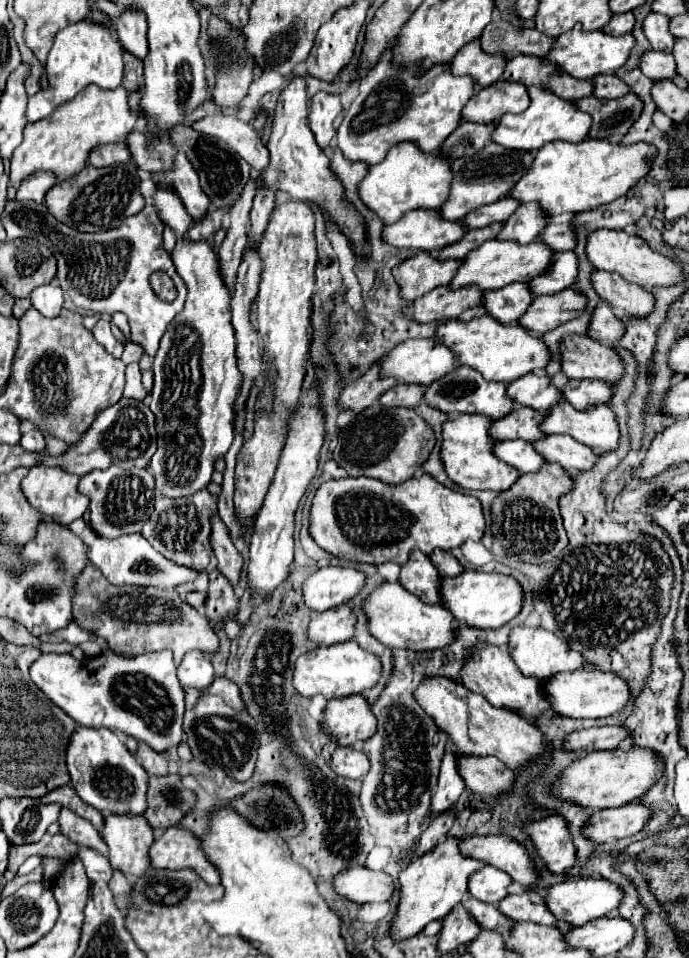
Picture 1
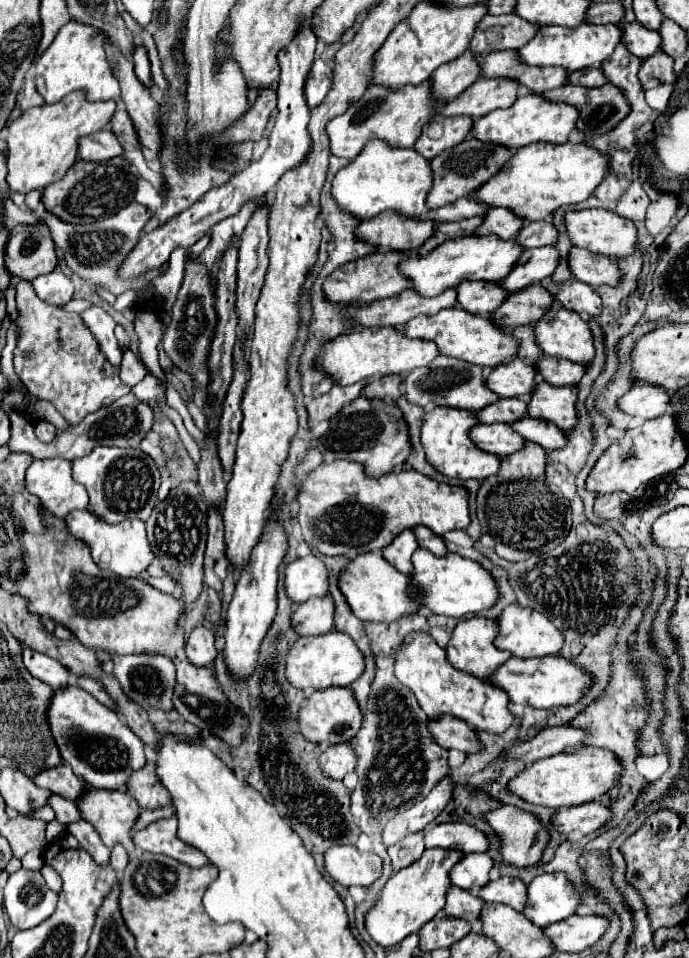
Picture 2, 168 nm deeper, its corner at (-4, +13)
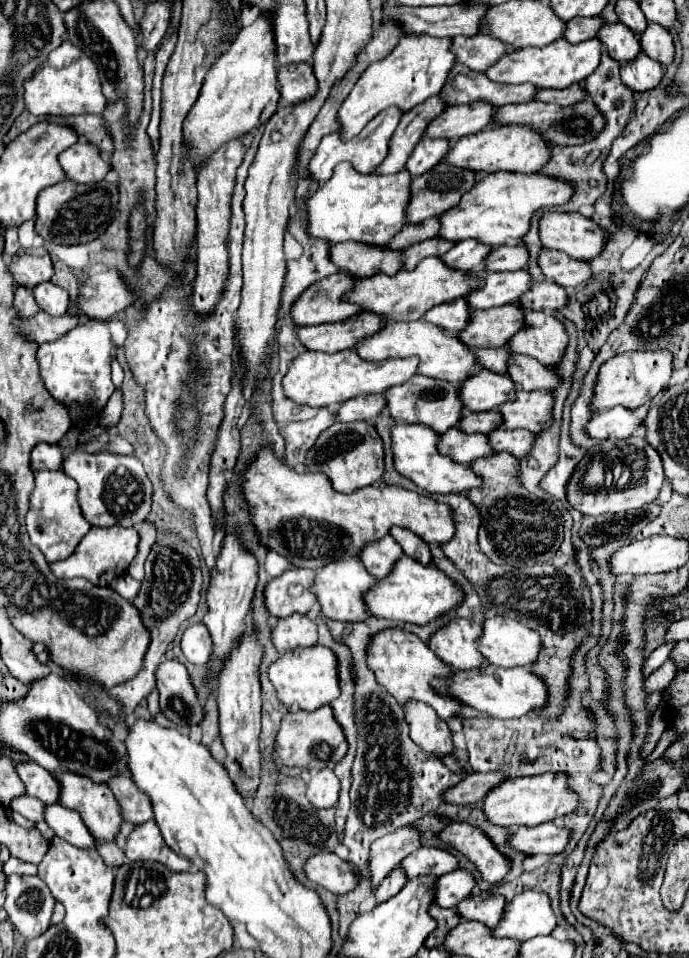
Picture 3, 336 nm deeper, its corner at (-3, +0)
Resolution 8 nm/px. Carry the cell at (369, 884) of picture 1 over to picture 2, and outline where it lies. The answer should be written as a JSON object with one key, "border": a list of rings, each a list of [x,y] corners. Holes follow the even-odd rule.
{"border":[[[330,847],[324,855],[328,875],[344,887],[370,887],[382,875],[382,859],[376,853],[360,853],[356,847]]]}

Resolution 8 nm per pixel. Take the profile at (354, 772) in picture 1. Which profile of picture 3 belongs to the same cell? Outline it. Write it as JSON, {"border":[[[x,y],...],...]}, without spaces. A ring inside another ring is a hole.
{"border":[[[331,768],[315,772],[307,786],[307,798],[313,808],[333,808],[339,796],[339,778]]]}

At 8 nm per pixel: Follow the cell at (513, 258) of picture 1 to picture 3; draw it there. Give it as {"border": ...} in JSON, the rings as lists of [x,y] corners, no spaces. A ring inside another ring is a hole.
{"border":[[[431,256],[421,260],[421,264],[417,264],[417,268],[411,272],[399,270],[395,276],[377,274],[365,280],[357,280],[353,288],[347,292],[347,296],[343,296],[343,300],[357,304],[365,312],[373,312],[381,316],[387,322],[401,322],[401,320],[413,322],[423,318],[429,308],[455,298],[463,298],[469,294],[469,290],[481,288],[481,286],[483,286],[483,280],[477,280],[471,274],[465,274],[461,270],[453,272],[453,268],[447,268],[439,258]]]}

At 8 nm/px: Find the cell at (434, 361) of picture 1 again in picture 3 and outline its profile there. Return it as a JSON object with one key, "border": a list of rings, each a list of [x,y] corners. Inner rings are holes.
{"border":[[[345,350],[337,354],[325,352],[305,352],[289,364],[287,374],[283,376],[283,392],[289,400],[311,406],[311,408],[335,408],[345,400],[359,394],[381,394],[395,384],[403,384],[415,376],[417,358],[389,358],[381,362],[361,360],[355,352]]]}

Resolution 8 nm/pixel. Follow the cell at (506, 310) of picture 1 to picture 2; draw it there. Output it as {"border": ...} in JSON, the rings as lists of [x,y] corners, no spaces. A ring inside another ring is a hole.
{"border":[[[474,281],[460,283],[456,291],[458,303],[466,311],[484,317],[490,317],[500,307],[502,299],[506,299],[508,295],[508,291],[502,291],[502,287],[498,287],[498,283],[474,283]]]}

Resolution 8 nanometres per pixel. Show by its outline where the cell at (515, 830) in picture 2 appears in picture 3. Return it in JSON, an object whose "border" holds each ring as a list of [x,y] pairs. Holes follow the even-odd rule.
{"border":[[[451,822],[441,830],[439,838],[473,862],[481,872],[481,878],[489,884],[499,884],[509,870],[509,862],[495,850],[491,840],[471,824]]]}

